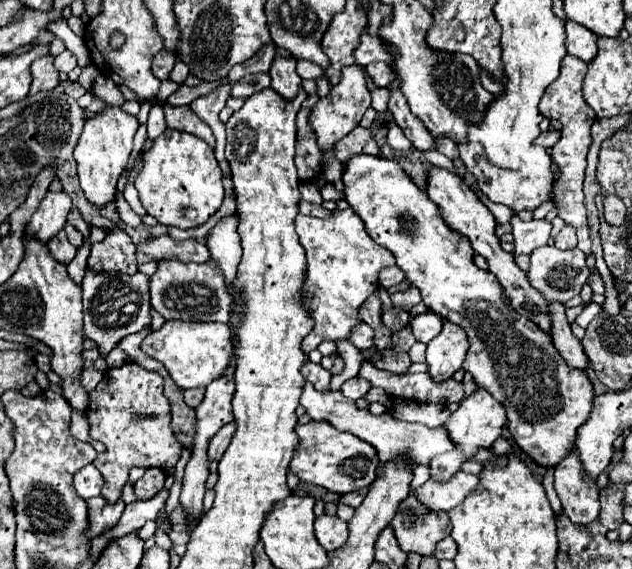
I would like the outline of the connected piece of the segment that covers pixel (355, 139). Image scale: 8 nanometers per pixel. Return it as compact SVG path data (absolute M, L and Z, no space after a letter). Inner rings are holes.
M356 127L350 135L342 137L338 143L334 143L334 155L340 161L350 159L356 153L370 153L370 155L380 155L378 145L372 137L372 131L366 127Z

